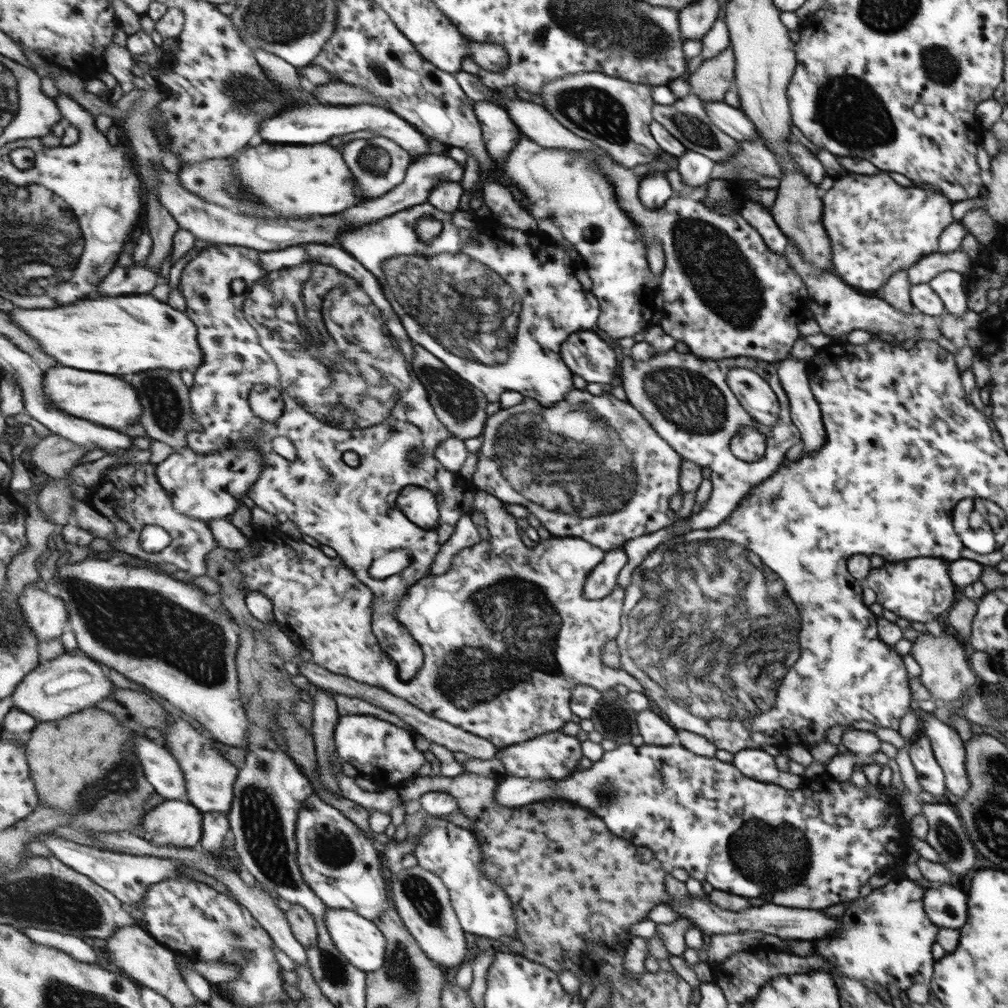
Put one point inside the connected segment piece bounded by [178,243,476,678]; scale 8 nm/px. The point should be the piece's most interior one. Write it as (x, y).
(246, 340)

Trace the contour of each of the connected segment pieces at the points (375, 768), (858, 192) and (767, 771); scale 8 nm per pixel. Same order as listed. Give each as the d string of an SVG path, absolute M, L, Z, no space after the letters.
M352 714L340 716L335 731L337 753L343 761L350 763L365 774L373 774L387 782L401 782L417 776L417 770L425 764L423 751L415 742L411 731L392 722L381 720L370 714Z
M881 171L873 175L841 174L822 199L822 225L830 239L832 272L862 293L876 291L894 272L937 252L939 235L955 222L953 203L947 197L919 186L902 187Z
M751 748L736 752L732 754L730 763L735 765L735 768L738 768L743 775L756 781L782 785L791 790L801 786L804 779L804 777L792 773L779 772L773 764L773 758L762 748Z

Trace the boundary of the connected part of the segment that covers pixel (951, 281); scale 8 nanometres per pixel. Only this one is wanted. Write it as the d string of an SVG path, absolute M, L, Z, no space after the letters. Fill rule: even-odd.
M944 270L926 282L928 287L942 300L944 310L953 316L961 316L968 310L962 280L961 273Z

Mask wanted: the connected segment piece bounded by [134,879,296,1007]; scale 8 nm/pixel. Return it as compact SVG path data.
M164 881L150 887L134 921L176 956L185 956L195 962L225 962L241 968L242 974L237 980L213 986L232 992L242 1005L258 1007L277 1001L296 1002L283 988L282 968L273 954L276 944L270 932L233 896L225 896L203 882Z

